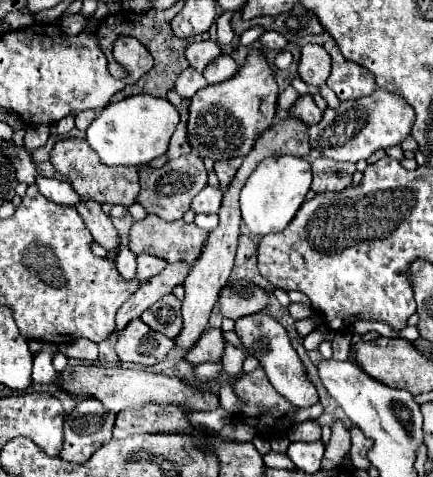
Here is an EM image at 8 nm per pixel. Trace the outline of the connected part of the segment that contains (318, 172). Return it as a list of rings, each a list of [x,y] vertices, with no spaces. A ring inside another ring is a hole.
[[[325,156],[315,158],[313,162],[313,192],[341,192],[353,182],[355,164],[353,162],[337,162]]]

